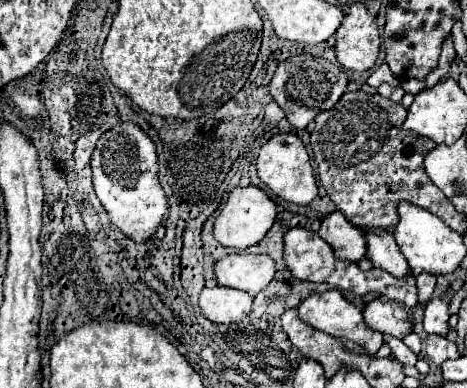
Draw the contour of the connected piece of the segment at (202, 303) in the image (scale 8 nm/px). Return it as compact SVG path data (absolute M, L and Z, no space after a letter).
M205 287L199 295L199 307L213 323L241 321L245 317L245 307L249 307L251 301L251 295L227 287Z

